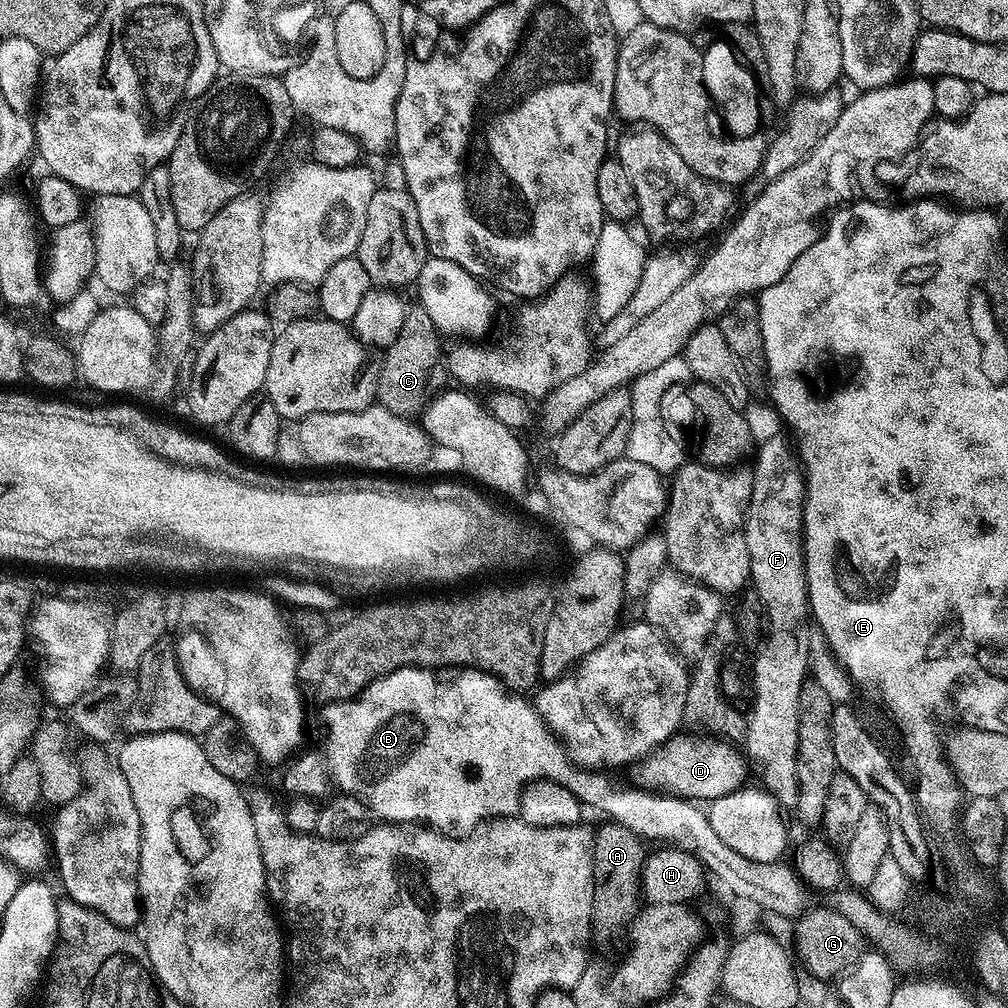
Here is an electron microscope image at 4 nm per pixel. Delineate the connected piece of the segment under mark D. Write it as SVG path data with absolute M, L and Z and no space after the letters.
M677 734L647 757L651 787L665 794L683 796L693 802L711 802L741 787L745 783L745 757L741 753L740 757L736 753L739 751L723 739L708 734L694 735L698 736Z

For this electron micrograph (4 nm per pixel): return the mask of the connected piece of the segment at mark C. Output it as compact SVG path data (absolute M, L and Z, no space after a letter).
M405 307L402 330L398 330L398 338L394 338L392 345L383 353L384 360L382 356L379 361L380 373L376 387L379 407L399 416L411 417L419 413L445 387L444 379L447 381L450 375L445 353L442 350L440 353L440 340L441 333L437 332L434 322L430 322L430 314L426 314L424 308Z

